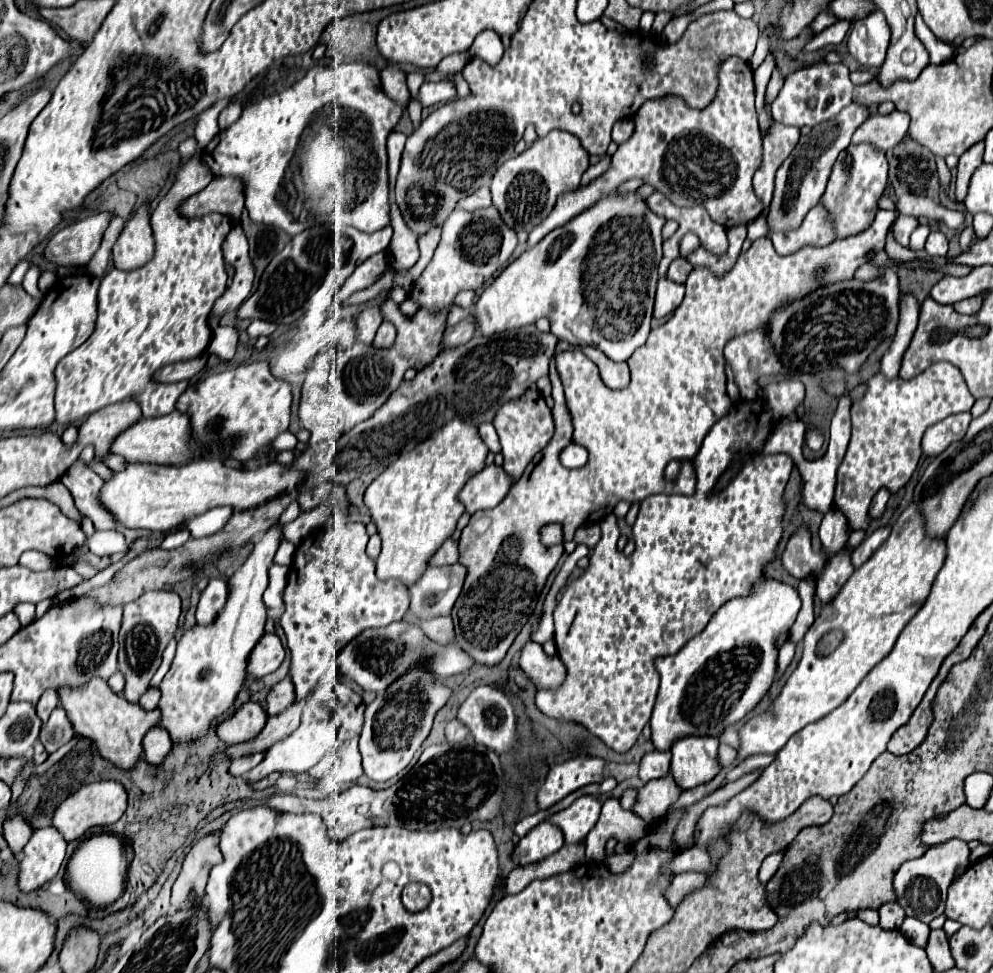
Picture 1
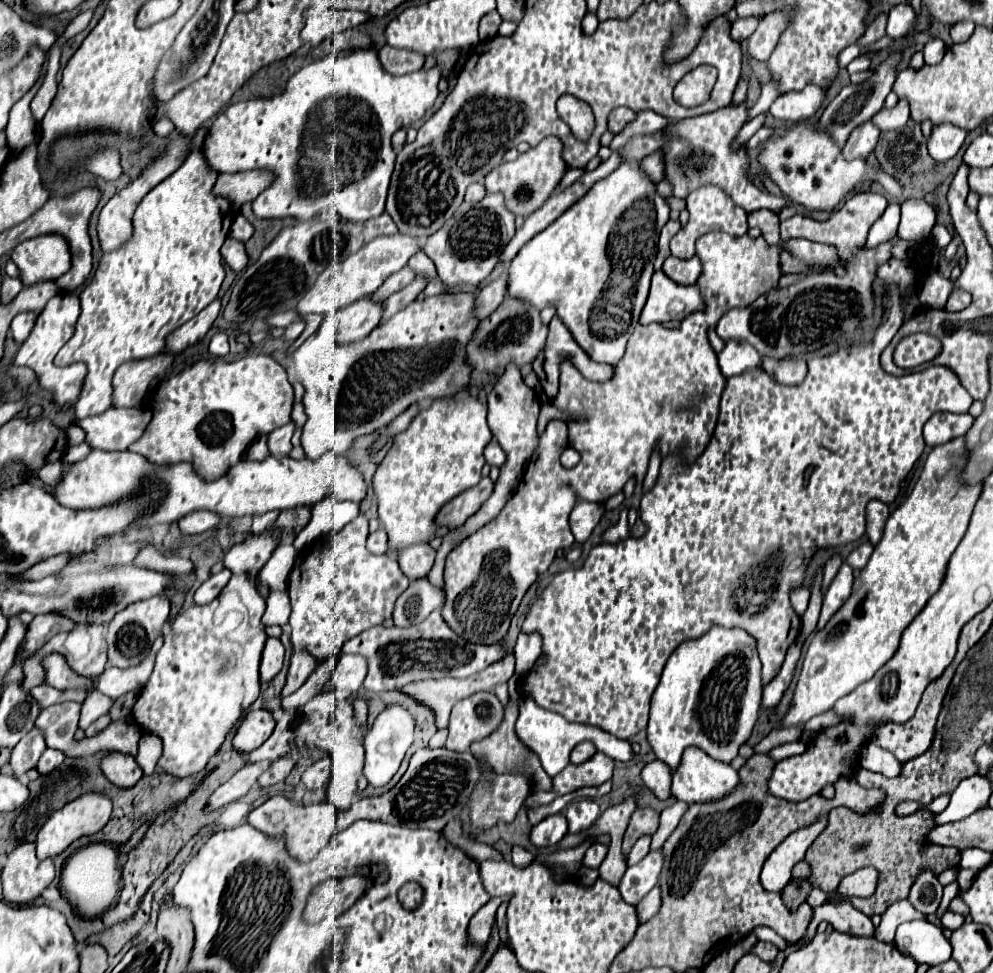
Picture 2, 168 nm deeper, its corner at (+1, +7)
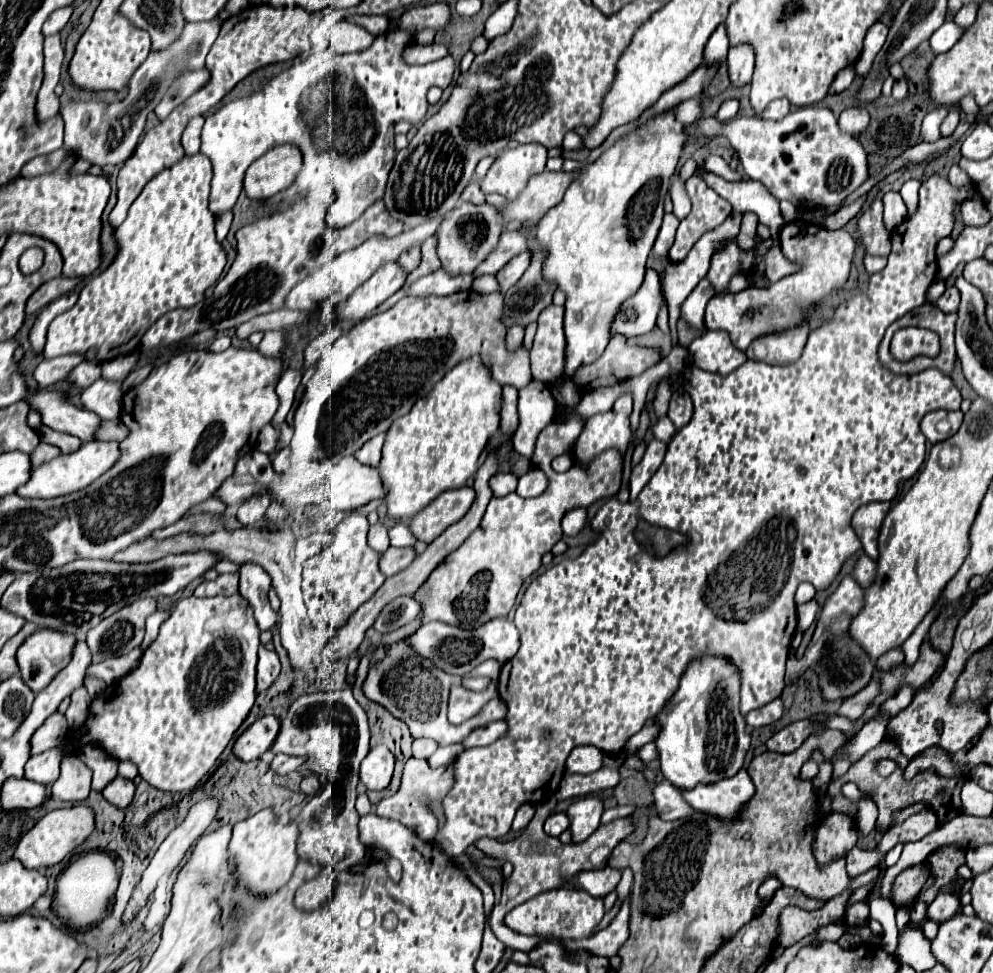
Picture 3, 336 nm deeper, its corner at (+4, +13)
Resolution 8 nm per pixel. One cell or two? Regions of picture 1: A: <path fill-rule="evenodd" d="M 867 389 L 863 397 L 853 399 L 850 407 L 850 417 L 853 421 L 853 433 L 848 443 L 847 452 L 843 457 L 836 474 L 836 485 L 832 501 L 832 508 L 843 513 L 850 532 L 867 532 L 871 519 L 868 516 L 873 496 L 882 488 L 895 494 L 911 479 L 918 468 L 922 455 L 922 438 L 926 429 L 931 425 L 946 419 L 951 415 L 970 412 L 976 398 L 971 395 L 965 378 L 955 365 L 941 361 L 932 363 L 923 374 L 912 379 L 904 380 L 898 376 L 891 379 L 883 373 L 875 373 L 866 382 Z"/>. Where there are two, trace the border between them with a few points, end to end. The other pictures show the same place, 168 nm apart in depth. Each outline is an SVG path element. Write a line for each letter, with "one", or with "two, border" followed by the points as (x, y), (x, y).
A: one

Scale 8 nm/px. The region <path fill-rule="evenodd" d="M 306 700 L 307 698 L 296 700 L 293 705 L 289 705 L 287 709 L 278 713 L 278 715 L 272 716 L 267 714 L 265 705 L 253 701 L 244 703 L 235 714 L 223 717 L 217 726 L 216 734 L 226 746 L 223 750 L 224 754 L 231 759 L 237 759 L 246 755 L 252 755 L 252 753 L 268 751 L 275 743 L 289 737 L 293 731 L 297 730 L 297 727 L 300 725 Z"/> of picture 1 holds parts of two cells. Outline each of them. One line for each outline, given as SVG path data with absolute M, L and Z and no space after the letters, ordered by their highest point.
M307 698L296 700L293 705L278 713L278 715L269 716L265 728L259 732L257 738L238 743L238 745L226 746L224 754L229 758L237 759L252 753L266 752L275 743L282 741L292 735L300 725L302 712Z
M248 701L235 714L221 719L216 734L225 746L245 743L257 738L265 728L269 716L265 705Z

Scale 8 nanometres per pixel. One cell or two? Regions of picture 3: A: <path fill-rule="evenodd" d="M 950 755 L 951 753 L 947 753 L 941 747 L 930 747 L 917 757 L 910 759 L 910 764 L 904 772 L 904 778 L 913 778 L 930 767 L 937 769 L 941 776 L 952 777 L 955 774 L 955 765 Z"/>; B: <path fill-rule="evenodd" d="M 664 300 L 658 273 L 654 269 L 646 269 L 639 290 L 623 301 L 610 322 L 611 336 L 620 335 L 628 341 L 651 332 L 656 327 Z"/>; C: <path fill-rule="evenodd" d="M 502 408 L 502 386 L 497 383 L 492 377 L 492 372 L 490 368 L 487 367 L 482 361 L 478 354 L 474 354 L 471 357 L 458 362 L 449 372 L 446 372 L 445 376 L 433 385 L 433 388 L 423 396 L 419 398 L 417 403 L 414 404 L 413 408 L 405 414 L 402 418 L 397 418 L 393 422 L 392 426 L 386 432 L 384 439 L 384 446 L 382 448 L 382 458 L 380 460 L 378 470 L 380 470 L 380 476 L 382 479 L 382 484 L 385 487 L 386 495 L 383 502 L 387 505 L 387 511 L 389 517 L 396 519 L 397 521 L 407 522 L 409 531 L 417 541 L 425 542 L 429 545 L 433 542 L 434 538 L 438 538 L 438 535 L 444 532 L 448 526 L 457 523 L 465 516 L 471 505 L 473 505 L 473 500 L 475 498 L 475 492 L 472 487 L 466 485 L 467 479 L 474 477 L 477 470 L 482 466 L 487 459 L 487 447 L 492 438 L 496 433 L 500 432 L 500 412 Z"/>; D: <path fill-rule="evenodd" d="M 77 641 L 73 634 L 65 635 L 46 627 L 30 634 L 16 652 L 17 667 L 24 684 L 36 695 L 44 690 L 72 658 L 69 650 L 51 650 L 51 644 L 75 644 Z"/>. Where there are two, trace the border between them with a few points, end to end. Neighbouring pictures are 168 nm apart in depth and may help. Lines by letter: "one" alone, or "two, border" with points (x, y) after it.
A: one
B: one
C: two, border (465, 485), (450, 488), (439, 493), (407, 522)
D: one

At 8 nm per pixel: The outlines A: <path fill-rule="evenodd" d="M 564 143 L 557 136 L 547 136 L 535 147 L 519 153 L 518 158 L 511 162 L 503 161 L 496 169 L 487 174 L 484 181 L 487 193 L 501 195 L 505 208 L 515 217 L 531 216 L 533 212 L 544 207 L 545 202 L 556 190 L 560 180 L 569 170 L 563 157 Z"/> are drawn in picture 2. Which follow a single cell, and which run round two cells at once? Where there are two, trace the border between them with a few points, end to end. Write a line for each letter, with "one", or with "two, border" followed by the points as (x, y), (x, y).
A: one

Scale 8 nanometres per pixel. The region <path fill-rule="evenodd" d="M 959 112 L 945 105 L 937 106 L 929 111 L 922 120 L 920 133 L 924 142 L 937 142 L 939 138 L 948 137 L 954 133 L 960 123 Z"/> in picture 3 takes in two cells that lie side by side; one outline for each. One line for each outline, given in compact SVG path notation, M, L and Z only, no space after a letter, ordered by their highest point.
M935 105L934 109L924 116L920 129L924 142L933 143L937 142L939 138L942 138L939 130L949 111L951 111L951 108L945 105Z
M951 109L949 111L947 117L945 117L945 120L941 124L940 127L940 134L942 137L948 137L954 133L956 130L957 126L960 123L960 117L959 117L959 112L957 109Z

